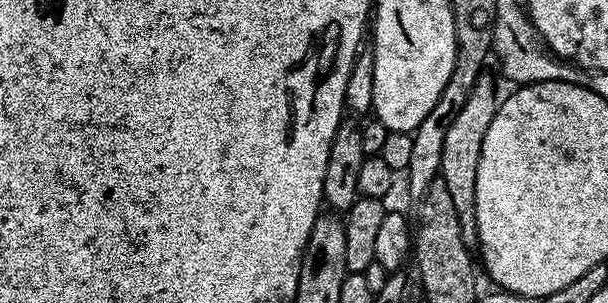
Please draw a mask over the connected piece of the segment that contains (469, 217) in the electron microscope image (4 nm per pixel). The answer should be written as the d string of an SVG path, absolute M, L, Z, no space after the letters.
M488 75L478 79L469 95L468 103L460 109L455 121L452 121L447 136L444 137L441 153L440 182L445 185L455 205L456 215L460 218L460 233L464 237L464 245L471 249L478 245L478 226L476 225L476 174L482 156L483 139L497 111L498 96L493 81Z

